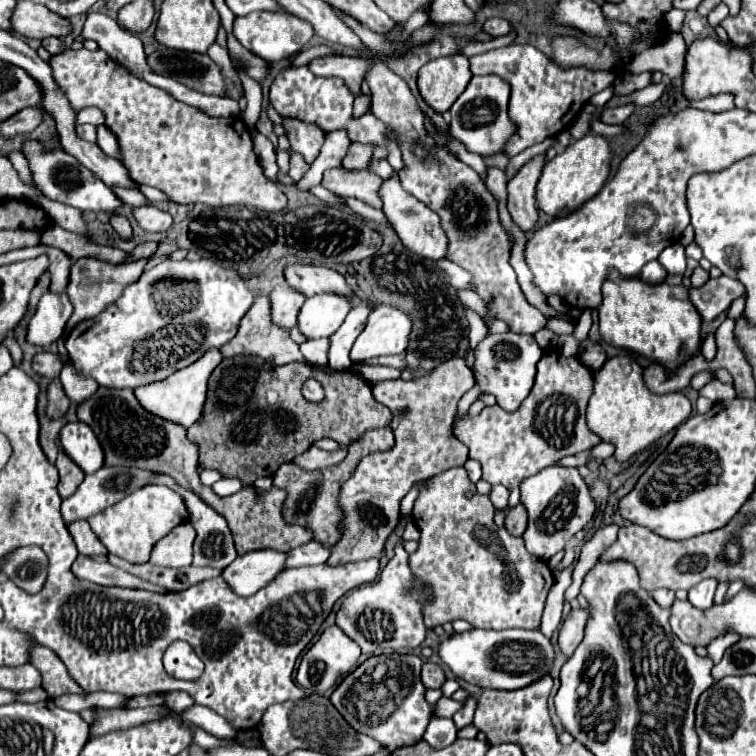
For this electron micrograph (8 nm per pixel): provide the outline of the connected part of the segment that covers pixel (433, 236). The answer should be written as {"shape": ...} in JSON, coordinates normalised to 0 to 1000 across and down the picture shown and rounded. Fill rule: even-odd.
{"shape":[[[521,229],[519,237],[511,237],[505,250],[503,250],[503,261],[505,261],[505,279],[513,287],[513,292],[521,298],[529,319],[534,321],[537,329],[542,329],[545,335],[556,337],[556,340],[566,340],[566,343],[587,343],[590,340],[590,308],[585,308],[585,298],[582,298],[582,287],[569,279],[563,271],[558,271],[556,266],[550,266],[548,258],[537,255],[529,245],[526,229]]]}

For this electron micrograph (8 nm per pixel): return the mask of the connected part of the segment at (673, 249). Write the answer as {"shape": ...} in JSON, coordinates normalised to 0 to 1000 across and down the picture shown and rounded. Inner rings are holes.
{"shape":[[[892,321],[886,327],[881,327],[870,345],[881,353],[884,361],[905,361],[907,358],[907,335],[905,335],[905,324]]]}

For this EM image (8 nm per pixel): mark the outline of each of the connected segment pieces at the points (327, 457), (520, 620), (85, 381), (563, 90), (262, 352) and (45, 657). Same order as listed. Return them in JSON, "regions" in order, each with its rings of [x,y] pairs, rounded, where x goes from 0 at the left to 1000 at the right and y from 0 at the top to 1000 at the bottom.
{"regions":[[[[410,591],[405,599],[394,602],[389,607],[389,612],[405,623],[413,623],[413,620],[421,620],[421,618],[437,618],[437,615],[444,615],[452,610],[459,602],[459,597],[455,594],[447,594],[440,598],[426,597],[421,591]]],[[[598,618],[590,626],[566,634],[563,644],[553,652],[545,673],[545,689],[556,700],[558,710],[553,726],[540,737],[540,745],[545,758],[574,782],[574,798],[561,806],[566,832],[603,819],[614,819],[632,832],[714,832],[720,795],[733,774],[733,761],[722,742],[696,729],[690,710],[680,710],[669,700],[656,697],[653,676],[656,673],[648,660],[630,649],[630,642],[619,634],[614,618]]],[[[87,480],[79,491],[79,504],[82,504],[82,512],[85,512],[85,520],[90,522],[93,530],[98,533],[106,533],[108,528],[119,525],[127,515],[130,515],[130,507],[122,501],[122,499],[111,499],[111,496],[103,496],[101,488]]],[[[672,60],[656,67],[646,67],[640,73],[622,75],[622,94],[627,99],[648,99],[656,97],[677,112],[675,128],[675,157],[685,165],[683,179],[675,181],[669,189],[669,205],[680,208],[701,192],[717,189],[725,181],[733,181],[746,171],[743,155],[759,152],[767,147],[783,126],[802,118],[812,104],[815,97],[810,94],[783,94],[778,89],[743,89],[706,60]]],[[[344,388],[344,390],[336,393],[336,403],[333,403],[331,411],[320,419],[317,435],[315,435],[312,446],[310,446],[304,454],[299,454],[296,459],[291,459],[291,464],[294,464],[296,472],[312,472],[312,470],[320,470],[320,467],[325,467],[325,470],[341,470],[341,472],[347,472],[357,485],[368,485],[368,483],[378,483],[378,480],[392,478],[407,481],[411,488],[429,491],[431,493],[439,492],[435,484],[426,485],[407,480],[398,468],[397,462],[394,462],[394,454],[389,454],[389,451],[384,448],[381,435],[373,435],[370,430],[362,430],[362,425],[357,425],[357,393],[354,393],[352,388]]],[[[48,853],[42,858],[42,880],[56,890],[56,901],[58,901],[56,909],[69,925],[85,917],[111,917],[90,893],[87,882],[82,880],[82,874],[74,869],[71,861]]]]}

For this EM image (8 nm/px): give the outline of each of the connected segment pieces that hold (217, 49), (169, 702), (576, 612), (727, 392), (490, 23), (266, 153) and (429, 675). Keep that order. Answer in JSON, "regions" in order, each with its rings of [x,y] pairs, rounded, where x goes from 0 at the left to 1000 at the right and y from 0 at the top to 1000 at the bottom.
{"regions":[[[[286,57],[286,60],[280,60],[280,62],[278,62],[278,67],[272,67],[272,73],[294,89],[296,99],[299,99],[304,107],[315,107],[315,99],[312,99],[312,97],[310,97],[310,91],[307,91],[307,83],[304,83],[302,65],[299,65],[299,62],[291,62],[291,60]]],[[[238,914],[220,917],[220,935],[228,938],[228,940],[233,940],[233,943],[243,943],[254,933],[257,933],[257,925],[249,917],[238,917]]],[[[757,806],[754,813],[749,816],[749,821],[743,824],[741,843],[738,843],[738,856],[749,869],[754,869],[759,864],[762,853],[767,853],[767,848],[772,843],[775,821],[778,821],[778,808],[775,806]]],[[[942,499],[931,515],[926,515],[925,522],[929,525],[937,525],[939,530],[944,533],[952,533],[952,530],[966,530],[974,525],[974,517],[971,517],[971,509],[968,507],[955,507],[950,504],[947,499]]],[[[648,22],[648,25],[640,28],[638,41],[646,44],[646,46],[651,46],[651,49],[664,49],[664,46],[675,44],[677,36],[675,36],[675,30],[672,30],[669,25],[664,25],[664,22]]],[[[341,173],[333,179],[333,187],[336,187],[336,202],[341,205],[341,213],[344,213],[347,224],[349,224],[349,231],[357,234],[360,239],[365,239],[368,218],[365,218],[365,202],[362,202],[360,189]]],[[[561,874],[558,880],[558,903],[563,911],[582,911],[585,903],[590,901],[587,888],[582,880],[571,877],[571,874]]]]}

